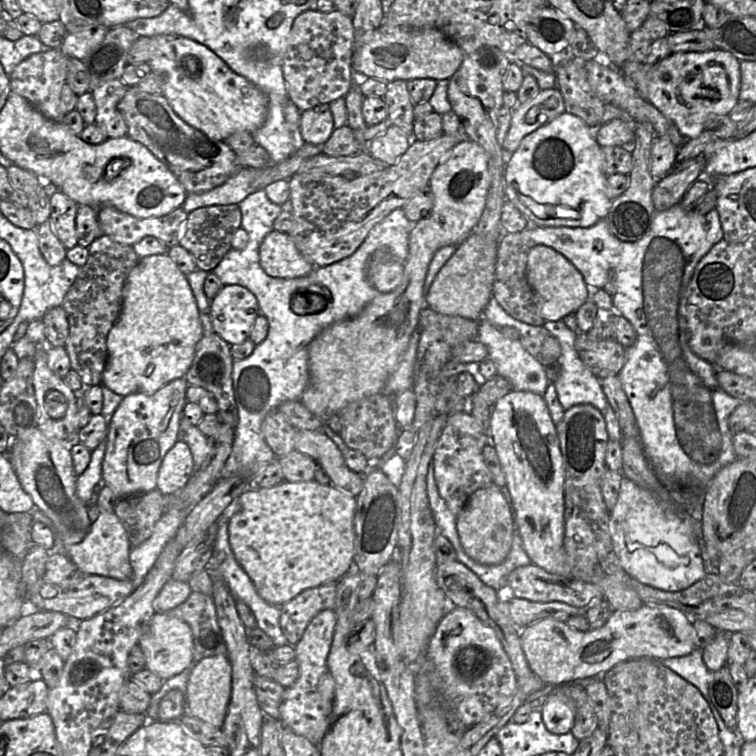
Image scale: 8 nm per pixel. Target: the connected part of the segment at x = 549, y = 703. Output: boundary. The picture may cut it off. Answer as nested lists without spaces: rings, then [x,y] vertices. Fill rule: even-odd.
[[[560,687],[545,697],[540,706],[543,723],[553,734],[565,734],[571,731],[575,718],[575,705]]]

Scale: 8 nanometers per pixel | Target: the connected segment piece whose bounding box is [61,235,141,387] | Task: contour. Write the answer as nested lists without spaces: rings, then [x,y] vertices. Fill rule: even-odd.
[[[102,235],[88,247],[88,260],[68,290],[62,307],[69,322],[65,343],[71,369],[79,375],[84,387],[102,384],[108,359],[107,337],[122,309],[122,292],[130,271],[141,259],[133,246],[123,245]]]

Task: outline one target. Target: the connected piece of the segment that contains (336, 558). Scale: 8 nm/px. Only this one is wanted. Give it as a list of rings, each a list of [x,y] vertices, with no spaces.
[[[315,479],[306,482],[283,481],[273,487],[259,490],[246,490],[239,496],[240,510],[229,521],[229,543],[233,554],[253,582],[257,593],[266,602],[281,606],[290,601],[302,591],[320,586],[326,582],[337,582],[350,570],[354,561],[354,515],[356,510],[356,498],[331,485],[321,485]]]

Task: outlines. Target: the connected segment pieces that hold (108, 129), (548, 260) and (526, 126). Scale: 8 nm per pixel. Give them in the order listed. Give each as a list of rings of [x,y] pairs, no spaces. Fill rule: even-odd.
[[[114,79],[91,91],[97,108],[96,124],[108,138],[123,137],[128,133],[126,121],[118,109],[126,90],[127,86],[121,79]]]
[[[535,245],[528,252],[526,276],[537,297],[538,310],[545,321],[559,321],[578,308],[588,299],[589,288],[581,273],[562,254],[545,245]]]
[[[558,87],[540,90],[532,100],[518,103],[512,111],[511,124],[503,149],[515,152],[525,136],[564,112],[565,104]]]

